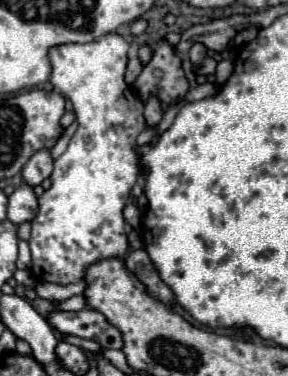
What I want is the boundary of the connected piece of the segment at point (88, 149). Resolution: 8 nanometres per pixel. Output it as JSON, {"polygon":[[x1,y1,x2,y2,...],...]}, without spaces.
{"polygon":[[112,32,94,42,86,44,62,44,50,48,52,76,50,82,64,96,70,98,76,118,78,130,70,138,66,152,54,162,54,172,50,176,52,186,44,190,38,198,40,210,32,220,32,276,38,282,52,284,72,284,84,278,88,266,102,258,124,258,128,254,128,238,126,238,126,222,124,222,124,206,130,196,132,186,140,174,138,156,134,152,136,136,146,128,144,120,144,104,134,96,134,92,124,82,124,70,128,62,128,42]]}

